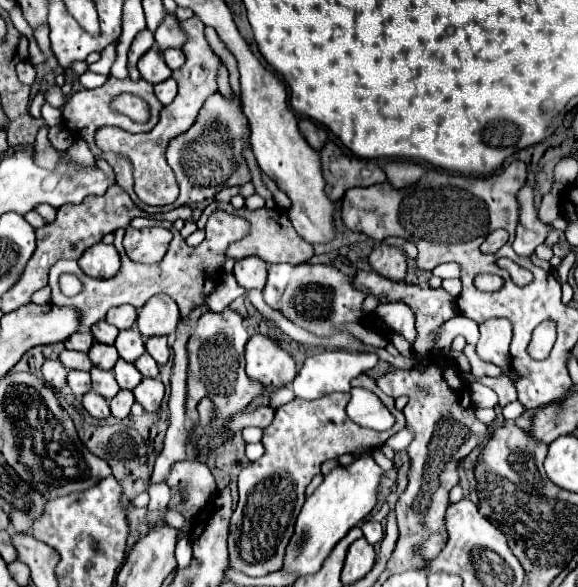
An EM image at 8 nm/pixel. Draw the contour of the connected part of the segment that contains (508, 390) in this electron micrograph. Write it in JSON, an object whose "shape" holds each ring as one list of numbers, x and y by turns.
{"shape":[[467,374,467,380,469,382,481,382,489,388,495,390,495,394,499,396,499,406,505,408,507,404,515,402,517,400,517,390,515,390,515,384,507,378,507,376,499,376,499,378,491,378,491,376,481,376,481,378,473,378]]}

